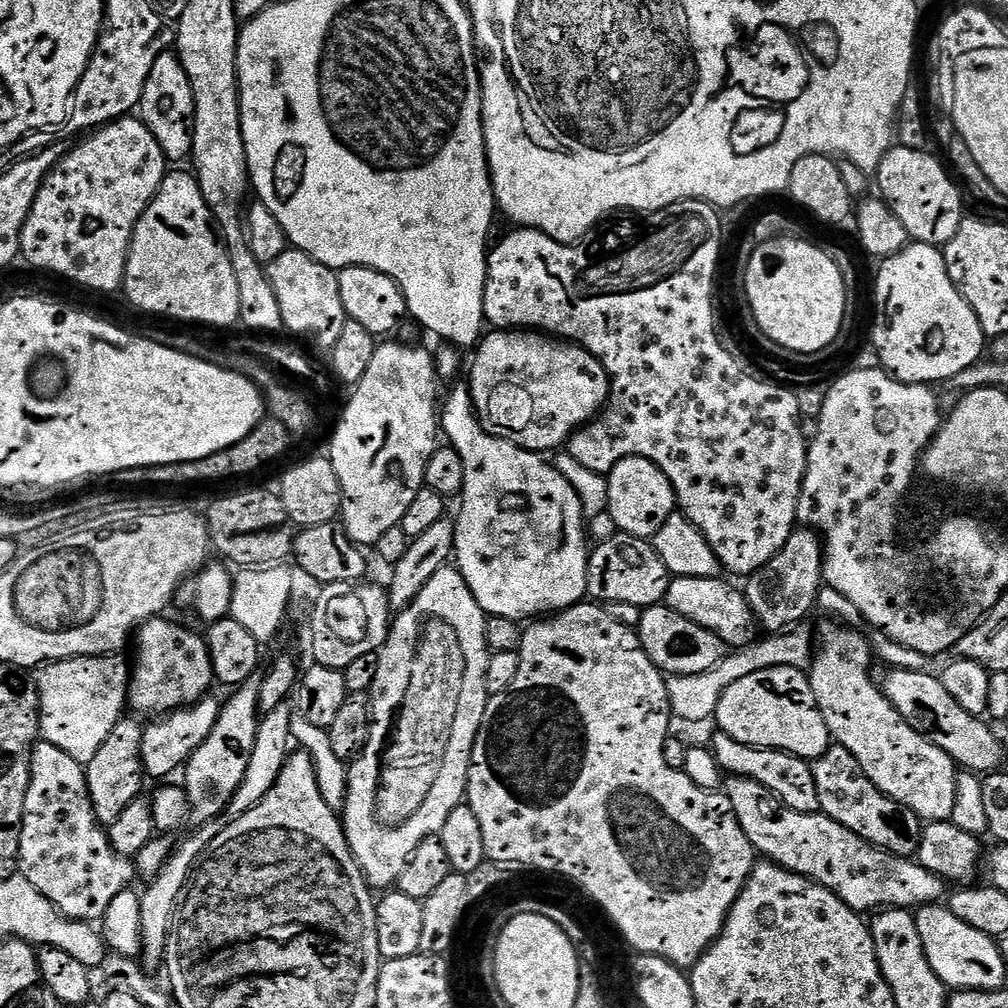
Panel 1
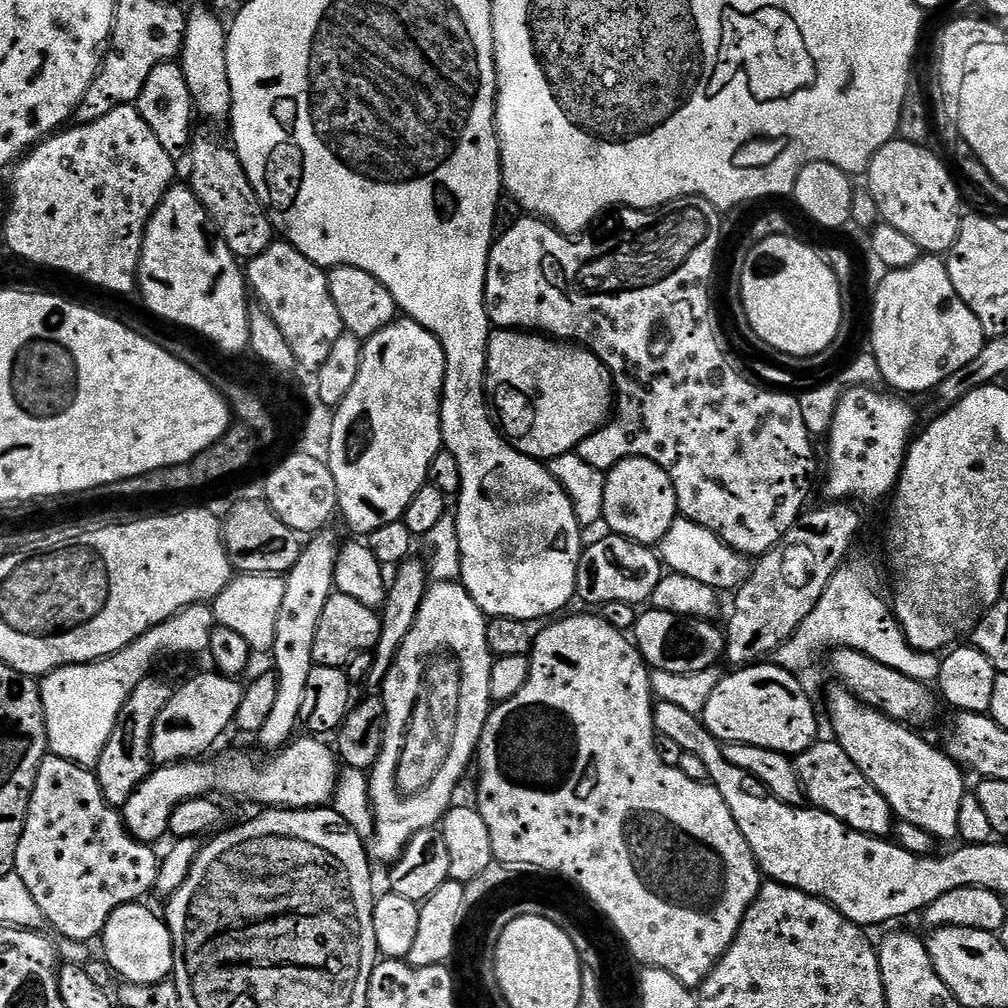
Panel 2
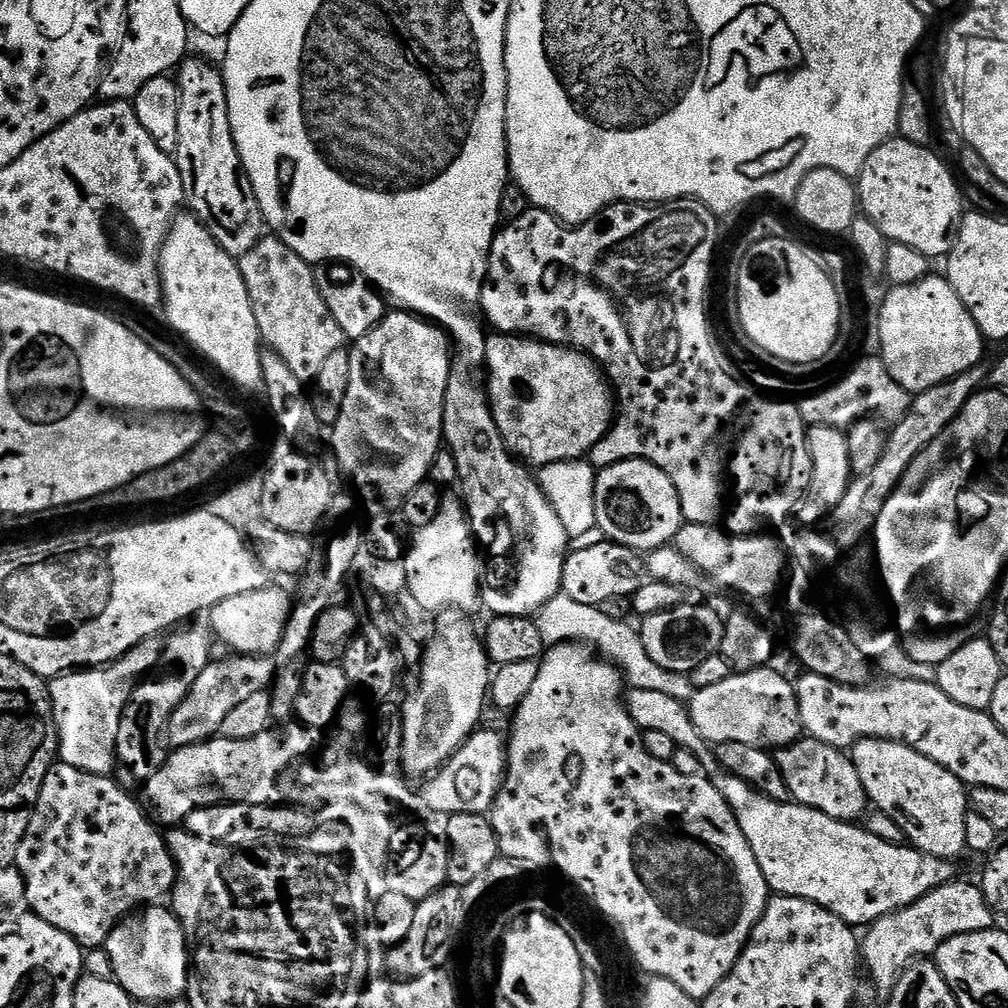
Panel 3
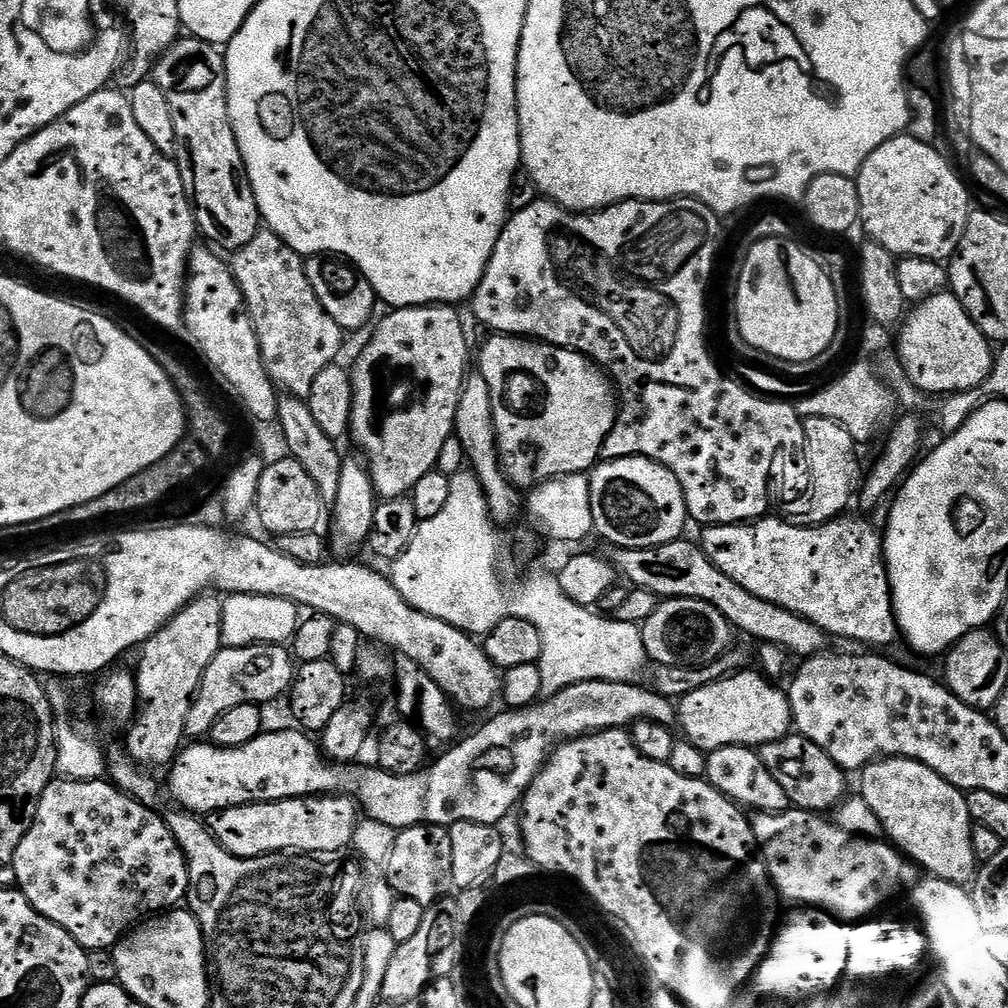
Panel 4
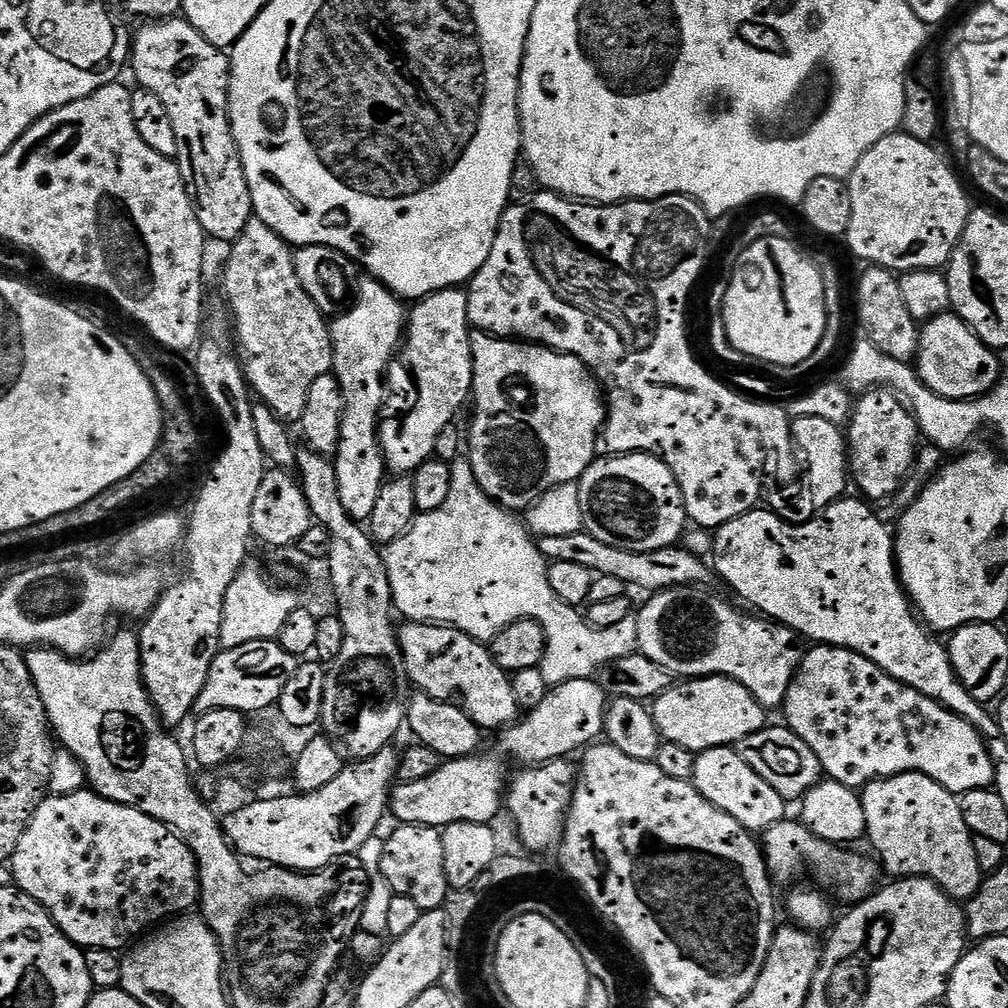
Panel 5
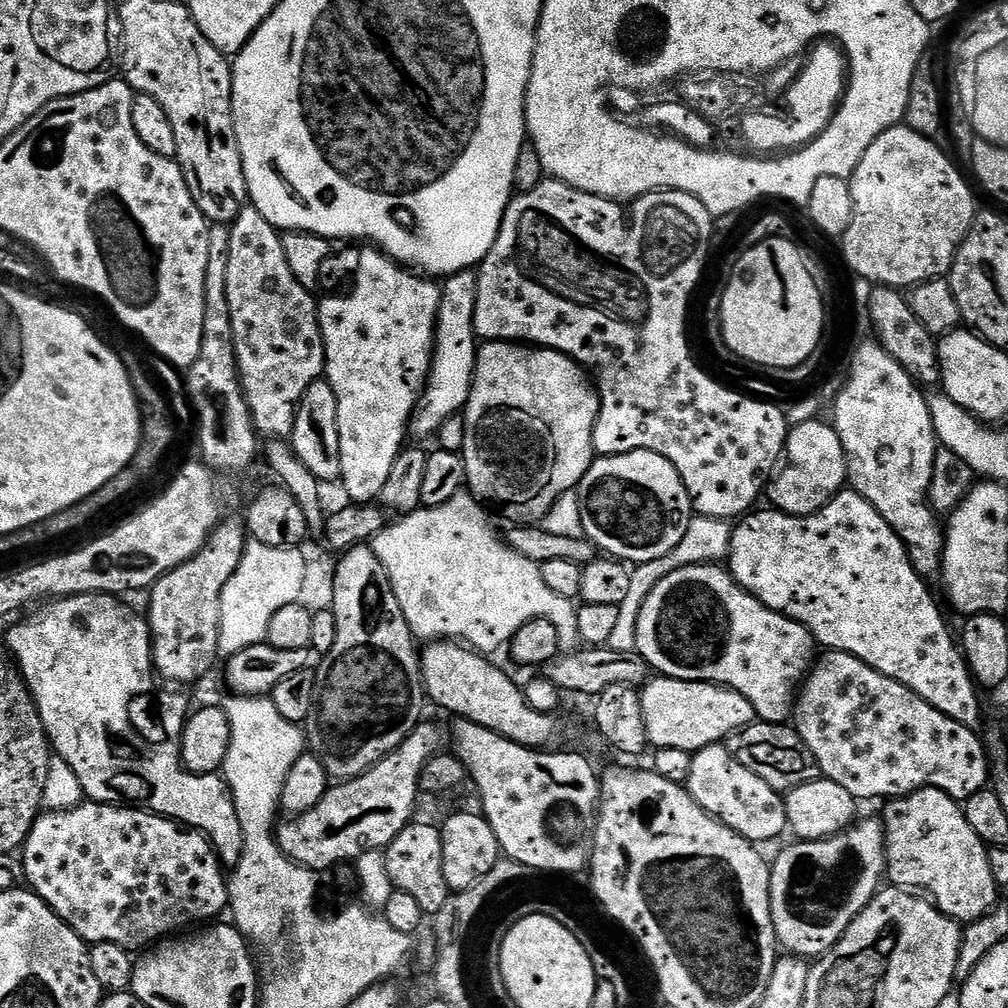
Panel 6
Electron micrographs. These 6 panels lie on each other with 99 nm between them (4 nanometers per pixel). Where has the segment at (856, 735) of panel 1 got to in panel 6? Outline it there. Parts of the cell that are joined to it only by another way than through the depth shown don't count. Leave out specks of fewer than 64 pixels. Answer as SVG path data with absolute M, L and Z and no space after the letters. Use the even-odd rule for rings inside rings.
M920 788L908 796L897 796L883 805L884 862L886 876L895 887L915 890L931 900L944 915L957 922L980 920L997 905L998 889L990 874L989 849L980 841L978 834L970 830L964 809L937 788Z

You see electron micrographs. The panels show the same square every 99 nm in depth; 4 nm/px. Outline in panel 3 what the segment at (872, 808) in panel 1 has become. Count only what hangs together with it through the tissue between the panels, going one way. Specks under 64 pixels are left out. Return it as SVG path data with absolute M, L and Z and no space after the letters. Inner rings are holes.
M801 738L786 748L775 749L774 755L778 770L782 770L782 778L786 778L788 795L795 803L822 810L822 814L830 814L835 820L860 822L865 819L870 801L847 751L826 746L826 742Z

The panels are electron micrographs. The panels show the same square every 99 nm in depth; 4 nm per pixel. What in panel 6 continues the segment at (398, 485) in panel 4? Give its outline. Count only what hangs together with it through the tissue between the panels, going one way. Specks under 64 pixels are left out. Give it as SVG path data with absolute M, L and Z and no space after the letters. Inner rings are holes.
M456 272L447 277L440 288L440 305L436 310L436 339L432 346L432 364L427 381L419 393L418 403L408 422L408 432L416 436L435 437L446 418L463 409L472 389L472 375L476 369L478 337L472 319L476 297L476 272Z

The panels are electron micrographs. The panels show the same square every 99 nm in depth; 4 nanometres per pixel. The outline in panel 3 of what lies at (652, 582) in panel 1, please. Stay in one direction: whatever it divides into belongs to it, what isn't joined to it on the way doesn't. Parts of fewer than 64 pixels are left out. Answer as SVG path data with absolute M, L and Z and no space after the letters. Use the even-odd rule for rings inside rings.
M601 539L601 544L588 544L585 548L569 551L560 587L563 595L582 602L582 606L598 606L610 598L631 598L646 583L644 571L645 557L635 548L614 544L611 540Z

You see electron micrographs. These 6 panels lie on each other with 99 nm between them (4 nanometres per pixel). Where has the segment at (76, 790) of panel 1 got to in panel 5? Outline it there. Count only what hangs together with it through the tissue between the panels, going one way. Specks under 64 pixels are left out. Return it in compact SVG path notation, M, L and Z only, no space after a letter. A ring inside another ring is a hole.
M81 790L71 792L70 794L62 794L61 796L45 795L43 802L34 810L32 821L26 826L22 838L18 838L18 846L12 855L10 867L12 870L12 884L15 885L19 891L37 900L50 914L52 921L54 921L79 948L85 950L90 948L127 949L133 941L143 937L153 926L159 925L169 918L179 917L181 914L195 909L200 898L200 871L196 865L194 854L186 846L186 842L182 837L177 836L171 828L167 828L162 822L150 818L150 814L142 814L142 810L102 798L98 793L91 790Z

